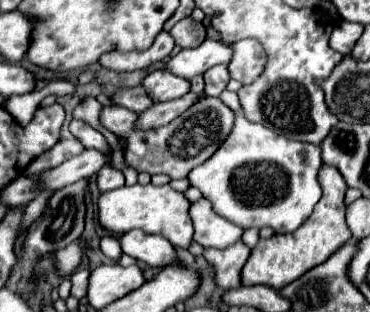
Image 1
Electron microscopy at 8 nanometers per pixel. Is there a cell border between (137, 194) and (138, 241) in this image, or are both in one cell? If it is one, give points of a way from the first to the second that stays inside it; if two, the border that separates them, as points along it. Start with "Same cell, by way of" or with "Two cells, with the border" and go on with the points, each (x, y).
Two cells, with the border (118, 237), (121, 237), (125, 232), (139, 229), (147, 234), (163, 236), (176, 249)

